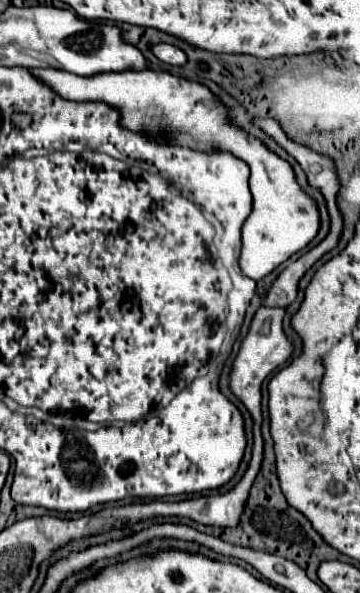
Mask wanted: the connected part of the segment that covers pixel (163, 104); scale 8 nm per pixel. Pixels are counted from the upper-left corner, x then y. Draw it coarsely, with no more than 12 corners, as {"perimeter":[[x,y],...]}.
{"perimeter":[[30,69],[120,125],[250,167],[240,269],[258,281],[318,233],[292,167],[166,71]]}

